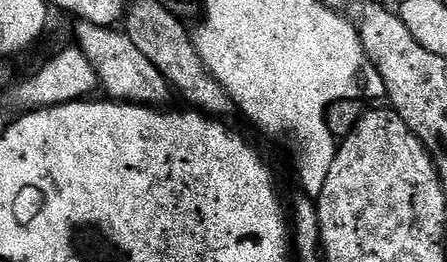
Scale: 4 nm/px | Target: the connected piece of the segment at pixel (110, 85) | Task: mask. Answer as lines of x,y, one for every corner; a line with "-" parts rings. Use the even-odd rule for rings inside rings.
79,20
76,23
74,43
89,58
93,70
99,76
99,82
104,92
110,99
116,102
126,102
128,104
145,104
148,106
163,106
167,100
167,95
172,95
173,89
167,80
133,46
133,42
127,37
126,31
116,30
114,27
102,28
96,24
90,24
88,20
-
119,31
119,32
115,32

